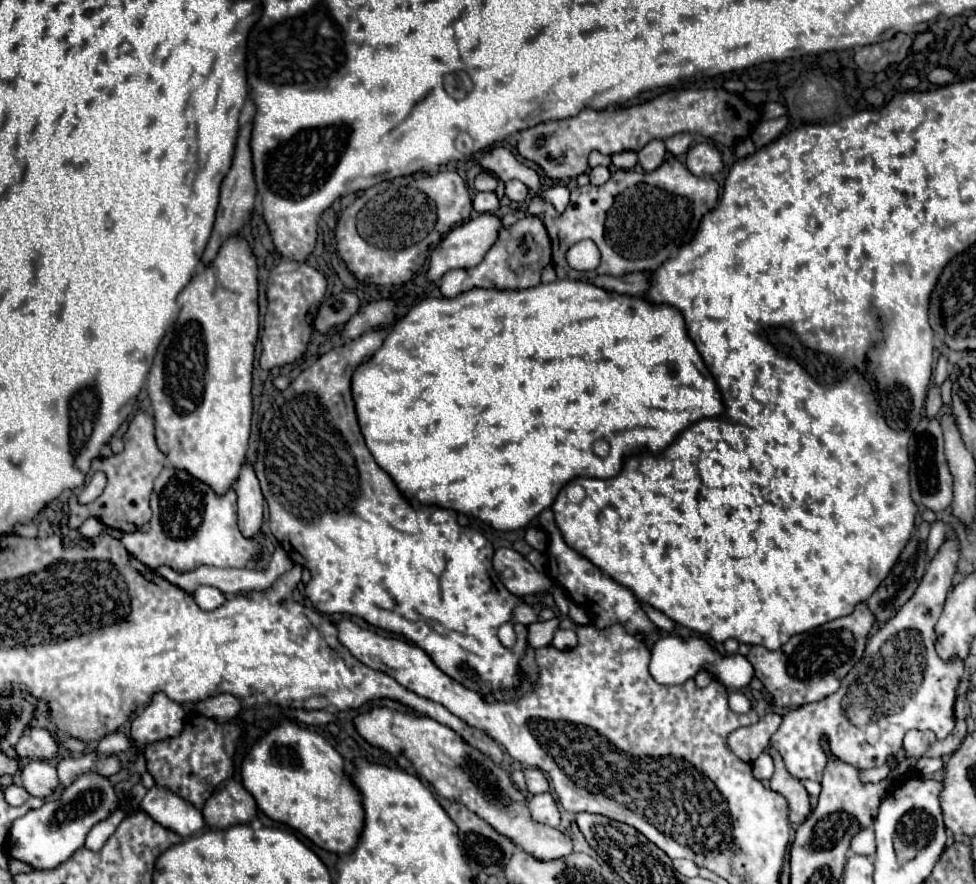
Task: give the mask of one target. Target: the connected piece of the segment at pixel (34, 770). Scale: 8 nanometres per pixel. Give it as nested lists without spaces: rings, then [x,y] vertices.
[[[29,761],[21,767],[21,785],[33,797],[47,799],[59,785],[57,769],[49,761]]]

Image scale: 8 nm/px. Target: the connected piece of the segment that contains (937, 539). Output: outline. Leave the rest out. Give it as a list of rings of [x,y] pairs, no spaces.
[[[935,521],[931,525],[931,533],[929,533],[929,539],[927,539],[927,561],[933,559],[933,555],[939,551],[943,541],[945,541],[945,525],[941,521]]]

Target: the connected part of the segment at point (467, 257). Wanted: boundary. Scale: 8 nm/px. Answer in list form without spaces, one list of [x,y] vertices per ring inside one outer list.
[[[483,213],[483,215],[479,215],[479,217],[471,219],[471,221],[455,227],[453,231],[449,231],[441,239],[441,243],[431,251],[429,269],[427,269],[427,281],[437,281],[437,279],[441,279],[451,269],[467,269],[467,267],[479,265],[483,261],[483,255],[497,241],[499,227],[501,227],[501,221],[495,215]]]

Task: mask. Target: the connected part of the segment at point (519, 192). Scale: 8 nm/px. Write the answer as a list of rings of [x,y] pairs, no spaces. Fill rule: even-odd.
[[[507,181],[505,183],[505,195],[511,199],[511,201],[517,201],[517,203],[523,203],[529,195],[529,189],[527,185],[523,185],[521,181]]]

